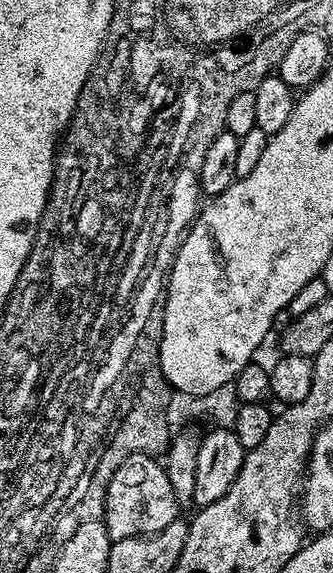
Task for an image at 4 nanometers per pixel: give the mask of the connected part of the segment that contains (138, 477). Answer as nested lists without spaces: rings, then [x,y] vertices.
[[[146,452],[126,457],[117,467],[107,484],[107,500],[102,515],[112,541],[145,537],[148,533],[156,533],[180,516],[181,508],[175,501],[173,486],[169,483],[167,470],[154,456]]]

